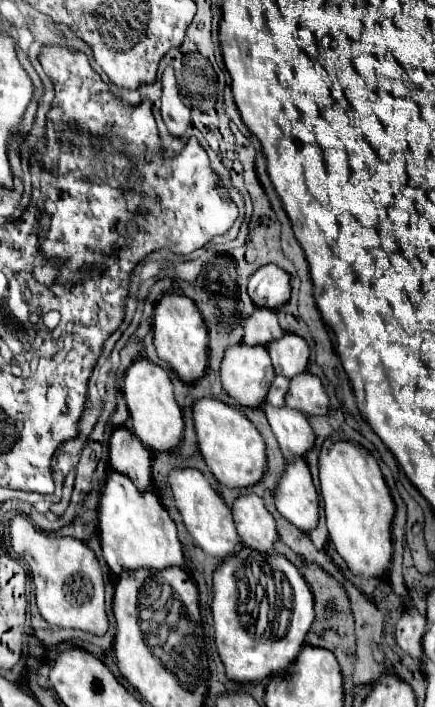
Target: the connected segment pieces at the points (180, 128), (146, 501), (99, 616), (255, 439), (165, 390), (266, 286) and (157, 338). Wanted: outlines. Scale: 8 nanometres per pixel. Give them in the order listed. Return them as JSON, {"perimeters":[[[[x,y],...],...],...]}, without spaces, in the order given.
{"perimeters":[[[[167,66],[163,70],[161,84],[163,84],[163,94],[161,94],[161,116],[163,116],[163,122],[167,124],[171,134],[181,136],[191,126],[191,112],[179,98],[175,72],[173,72],[171,66]]],[[[111,472],[101,492],[99,504],[99,536],[107,566],[115,576],[125,570],[153,568],[163,570],[169,566],[185,568],[183,548],[177,538],[177,528],[167,510],[161,506],[153,492],[139,492],[127,476]]],[[[23,516],[11,520],[11,548],[27,566],[35,584],[35,602],[41,616],[57,628],[73,628],[103,636],[109,628],[105,612],[105,582],[95,552],[81,540],[57,538],[37,530]]],[[[201,398],[193,404],[193,418],[199,452],[219,484],[227,488],[247,488],[263,480],[263,472],[267,472],[265,442],[259,436],[259,430],[237,408],[215,398]]],[[[147,358],[135,360],[123,382],[123,396],[131,414],[131,430],[133,434],[155,452],[171,452],[183,440],[183,414],[173,398],[173,386],[169,374]]],[[[267,264],[259,268],[249,278],[249,296],[259,308],[281,308],[289,302],[291,284],[289,274],[275,264]]],[[[165,294],[159,300],[153,312],[153,342],[157,348],[157,356],[163,358],[177,372],[181,382],[193,384],[195,380],[205,376],[209,336],[203,316],[199,314],[193,300],[177,294]]]]}

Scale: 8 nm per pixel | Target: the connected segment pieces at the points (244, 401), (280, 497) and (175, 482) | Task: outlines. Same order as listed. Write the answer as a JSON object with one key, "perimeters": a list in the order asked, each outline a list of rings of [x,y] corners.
{"perimeters":[[[[237,344],[227,348],[225,358],[221,362],[221,384],[223,384],[223,390],[231,398],[235,398],[241,406],[245,408],[261,406],[265,402],[265,396],[273,378],[275,378],[275,372],[271,366],[271,358],[267,356],[267,350],[263,346]]],[[[303,458],[287,464],[275,488],[277,510],[301,532],[311,532],[319,522],[319,494]]],[[[173,470],[169,476],[171,488],[173,488],[173,498],[175,504],[183,516],[183,524],[187,528],[187,532],[191,534],[193,542],[209,556],[215,558],[227,558],[231,554],[235,554],[237,546],[241,544],[239,534],[235,530],[233,524],[233,516],[229,506],[223,502],[223,498],[213,490],[213,486],[205,480],[205,476],[199,470]]]]}

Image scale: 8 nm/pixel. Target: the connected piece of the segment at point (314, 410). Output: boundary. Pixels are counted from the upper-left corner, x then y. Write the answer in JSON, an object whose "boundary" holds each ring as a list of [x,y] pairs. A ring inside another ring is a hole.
{"boundary":[[[303,372],[291,380],[285,400],[287,400],[287,406],[301,410],[307,416],[327,414],[329,410],[329,398],[323,390],[323,384],[311,372]]]}

